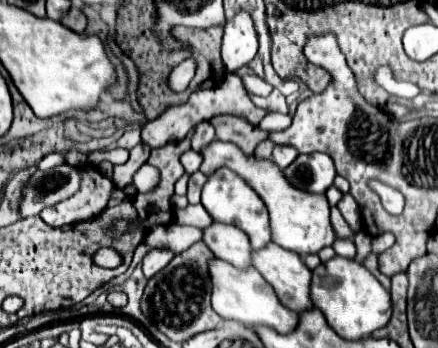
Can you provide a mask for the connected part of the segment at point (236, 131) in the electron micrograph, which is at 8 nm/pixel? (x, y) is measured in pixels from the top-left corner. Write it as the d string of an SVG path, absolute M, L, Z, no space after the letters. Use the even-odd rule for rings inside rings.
M222 115L214 117L212 125L216 129L216 137L222 141L236 143L244 153L252 153L260 141L266 139L268 131L260 129L258 125L252 125L246 119L234 119L234 115Z

